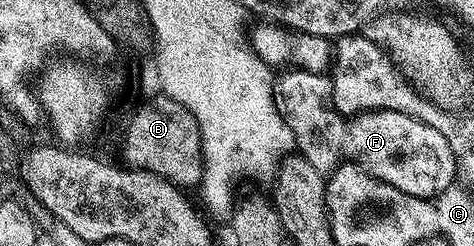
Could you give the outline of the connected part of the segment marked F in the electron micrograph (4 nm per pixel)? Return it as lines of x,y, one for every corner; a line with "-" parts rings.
286,70
281,74
283,76
279,75
274,82
274,109
282,115
288,130
292,130
297,155
312,162
312,166
316,166
318,172
329,174
344,159
357,164
365,172
370,172
377,180
396,186
402,192
418,190
422,184
420,192
426,198
438,196
453,185
456,174
454,148
448,142
448,138
440,134
440,130
408,113
375,110
361,113
353,118
345,118
328,103
327,97
332,92
329,75
299,70

